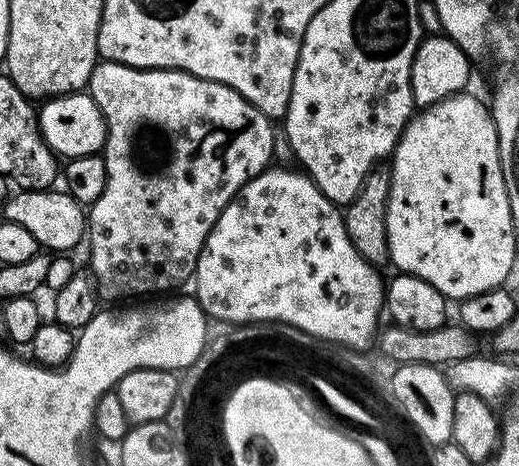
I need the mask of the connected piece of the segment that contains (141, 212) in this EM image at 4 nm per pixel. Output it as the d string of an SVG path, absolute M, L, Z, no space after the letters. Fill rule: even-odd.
M101 60L93 64L87 74L87 92L100 108L100 114L108 125L108 137L104 141L102 156L108 178L105 190L96 202L87 210L86 245L92 248L88 261L92 264L94 284L97 294L108 301L116 301L119 297L140 297L143 293L164 293L167 289L176 289L184 280L191 278L196 272L196 260L218 219L218 215L227 207L232 198L239 193L241 187L251 177L257 177L269 168L272 157L272 125L273 122L262 111L254 108L238 91L226 87L217 81L207 81L178 69L135 69L129 65L119 65L117 61Z

